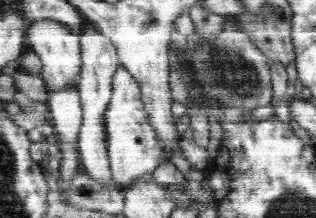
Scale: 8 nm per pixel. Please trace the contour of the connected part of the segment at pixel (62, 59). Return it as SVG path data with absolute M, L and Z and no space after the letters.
M36 21L26 29L27 49L34 51L42 65L42 74L49 93L76 88L82 68L80 37L57 21Z

